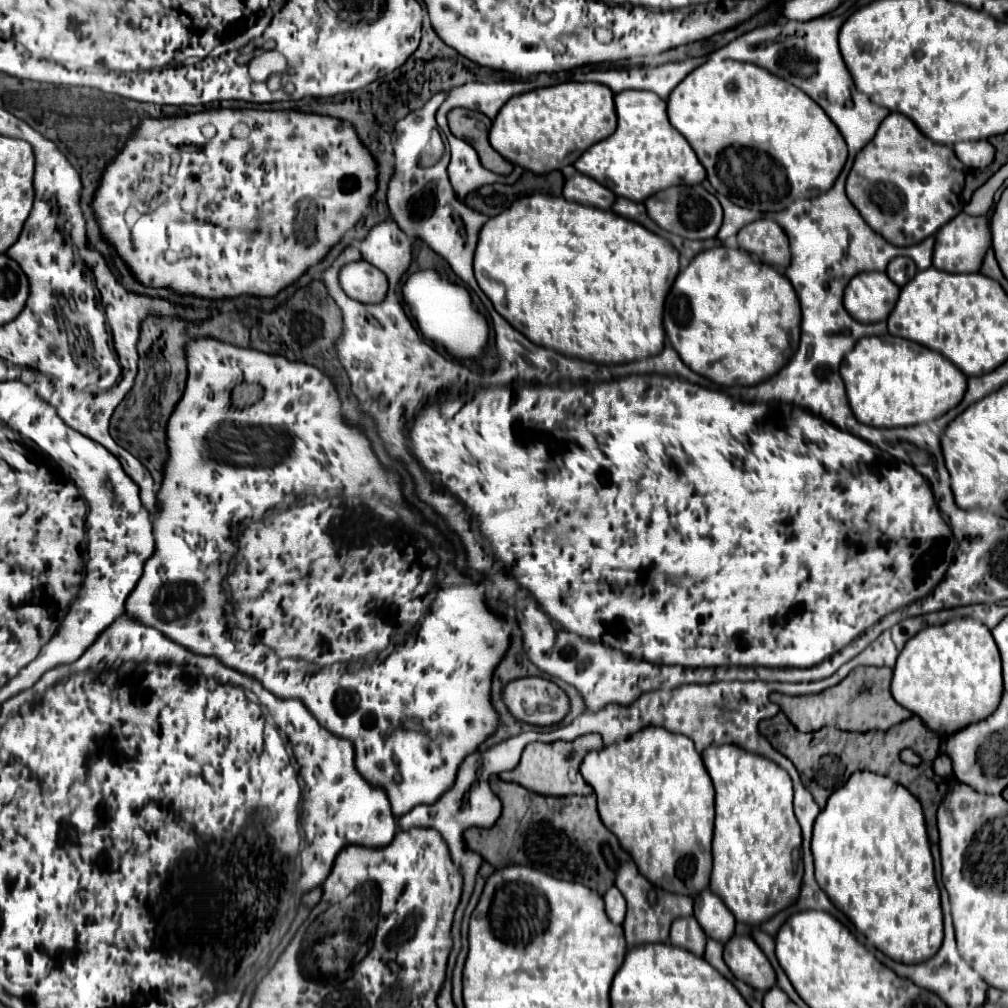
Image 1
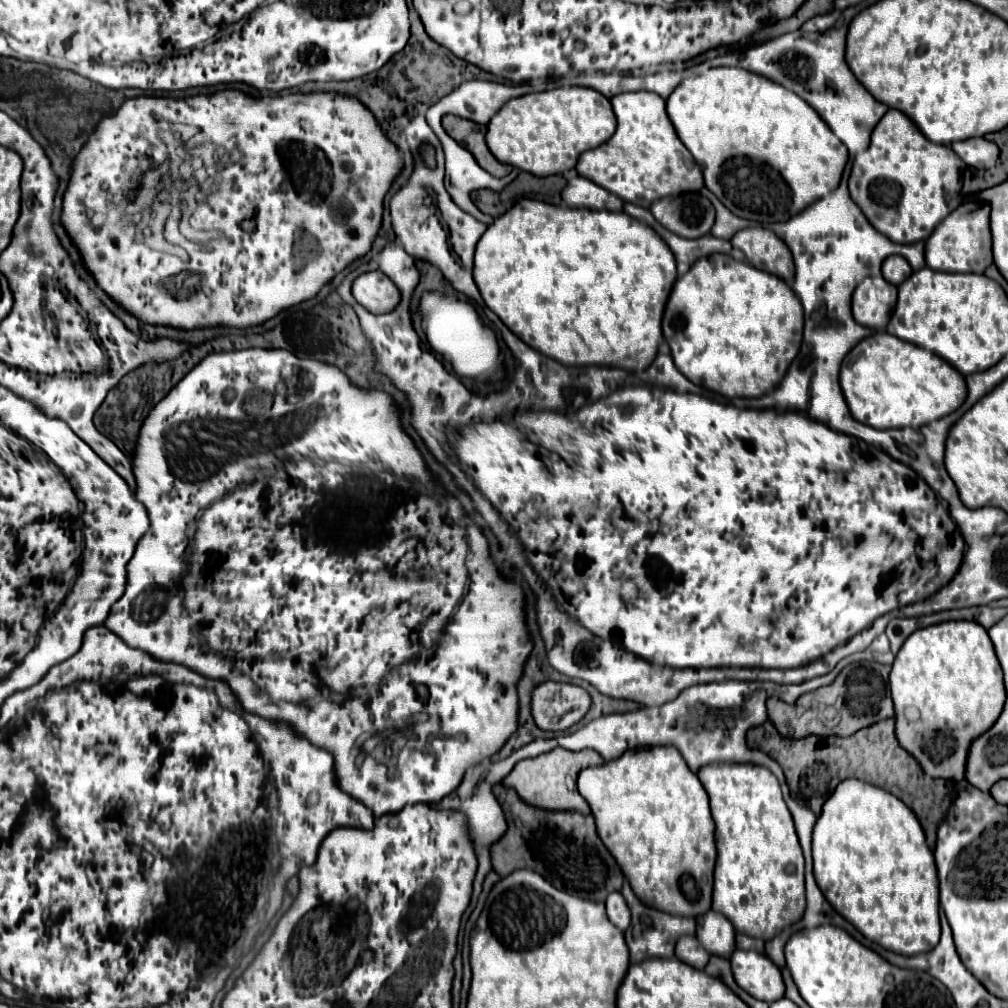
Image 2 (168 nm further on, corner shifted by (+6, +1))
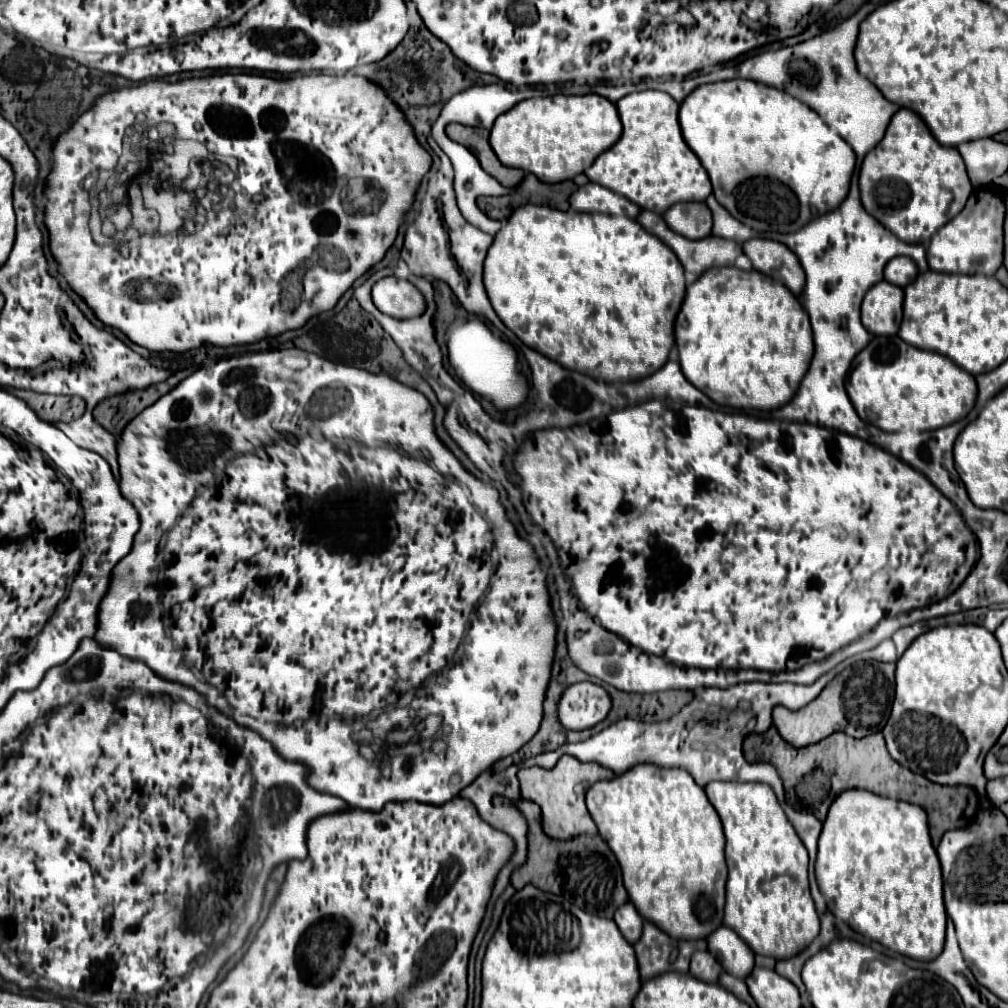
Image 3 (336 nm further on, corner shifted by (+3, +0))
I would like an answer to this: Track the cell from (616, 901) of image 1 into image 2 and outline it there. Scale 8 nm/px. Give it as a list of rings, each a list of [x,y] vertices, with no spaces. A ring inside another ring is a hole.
[[[610,893],[606,899],[606,911],[608,911],[608,919],[622,931],[628,929],[630,925],[630,909],[622,897],[622,893]]]

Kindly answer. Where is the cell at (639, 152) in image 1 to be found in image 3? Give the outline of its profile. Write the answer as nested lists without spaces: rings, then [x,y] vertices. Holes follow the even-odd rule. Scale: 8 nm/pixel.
[[[635,92],[617,104],[623,134],[585,170],[587,178],[617,194],[623,194],[643,210],[663,214],[677,202],[699,200],[711,194],[711,182],[699,158],[685,144],[677,120],[679,104],[665,92]]]

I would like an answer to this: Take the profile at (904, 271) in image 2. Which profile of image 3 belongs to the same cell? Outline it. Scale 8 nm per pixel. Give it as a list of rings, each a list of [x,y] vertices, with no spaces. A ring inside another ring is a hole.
[[[897,256],[891,262],[887,262],[887,266],[885,266],[885,280],[895,286],[903,288],[909,282],[913,282],[915,276],[917,276],[917,266],[907,256]]]

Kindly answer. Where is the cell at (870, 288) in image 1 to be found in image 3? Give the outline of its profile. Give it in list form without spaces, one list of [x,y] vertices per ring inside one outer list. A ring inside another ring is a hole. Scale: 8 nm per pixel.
[[[881,280],[871,286],[861,304],[861,322],[875,336],[895,336],[903,316],[903,290]]]

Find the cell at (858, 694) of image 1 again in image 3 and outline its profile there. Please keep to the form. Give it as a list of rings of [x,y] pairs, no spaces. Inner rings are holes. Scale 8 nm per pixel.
[[[855,662],[855,664],[847,666],[839,676],[835,676],[833,682],[827,684],[823,688],[823,692],[813,702],[803,706],[801,710],[789,710],[785,706],[775,706],[773,708],[773,724],[779,730],[779,734],[783,736],[783,740],[787,740],[791,746],[799,746],[799,748],[815,744],[815,742],[831,736],[833,732],[845,732],[847,736],[853,736],[853,738],[865,738],[873,732],[879,732],[887,724],[889,710],[891,710],[891,692],[889,692],[889,688],[895,688],[893,672],[895,672],[895,664]]]

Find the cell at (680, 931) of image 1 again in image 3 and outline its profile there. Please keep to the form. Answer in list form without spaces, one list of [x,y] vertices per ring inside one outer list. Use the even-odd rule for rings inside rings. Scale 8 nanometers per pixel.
[[[695,952],[691,956],[691,966],[689,972],[703,980],[703,982],[717,982],[719,974],[723,972],[723,968],[719,966],[719,962],[715,960],[715,956],[711,956],[709,952]]]

